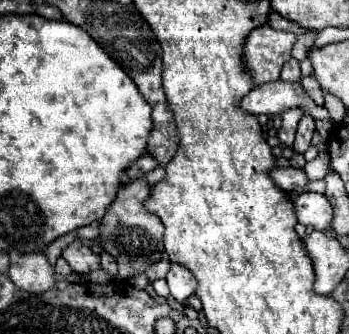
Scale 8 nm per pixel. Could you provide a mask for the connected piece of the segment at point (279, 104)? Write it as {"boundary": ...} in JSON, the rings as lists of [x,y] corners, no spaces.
{"boundary":[[[272,81],[270,85],[258,85],[242,99],[242,109],[254,115],[260,113],[284,113],[286,109],[304,109],[314,119],[330,119],[324,107],[318,107],[300,83]]]}

